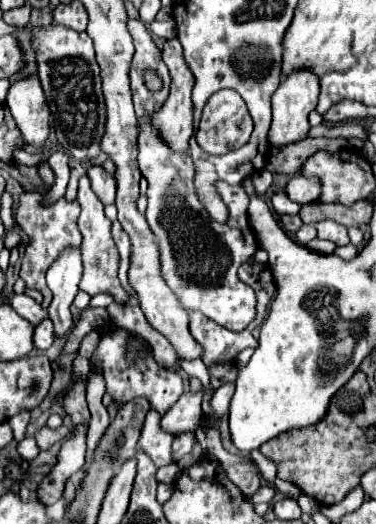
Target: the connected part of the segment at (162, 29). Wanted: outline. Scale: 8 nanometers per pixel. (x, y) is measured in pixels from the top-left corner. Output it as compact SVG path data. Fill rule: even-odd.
M173 19L163 22L153 22L151 24L151 32L161 38L170 39L175 36L176 23Z

